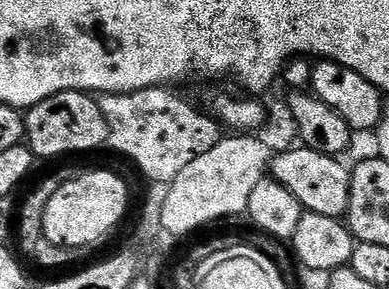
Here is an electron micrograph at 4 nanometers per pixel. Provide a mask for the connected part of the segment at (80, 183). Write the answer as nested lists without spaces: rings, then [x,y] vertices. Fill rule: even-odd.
[[[91,170],[80,178],[68,177],[53,200],[45,208],[43,234],[55,246],[82,251],[82,246],[91,246],[115,230],[115,225],[127,214],[127,186],[111,170]]]

